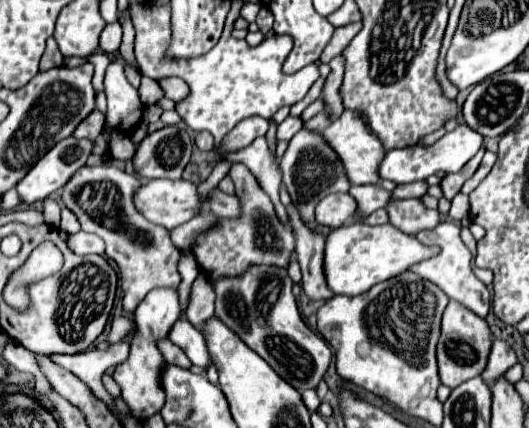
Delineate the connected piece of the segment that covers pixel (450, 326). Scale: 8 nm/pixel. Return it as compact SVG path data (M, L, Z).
M449 301L447 309L443 313L441 339L437 345L437 363L439 363L441 383L455 389L463 381L473 379L475 375L481 375L487 365L487 357L491 353L491 341L493 341L493 333L485 319L467 311L457 301Z

